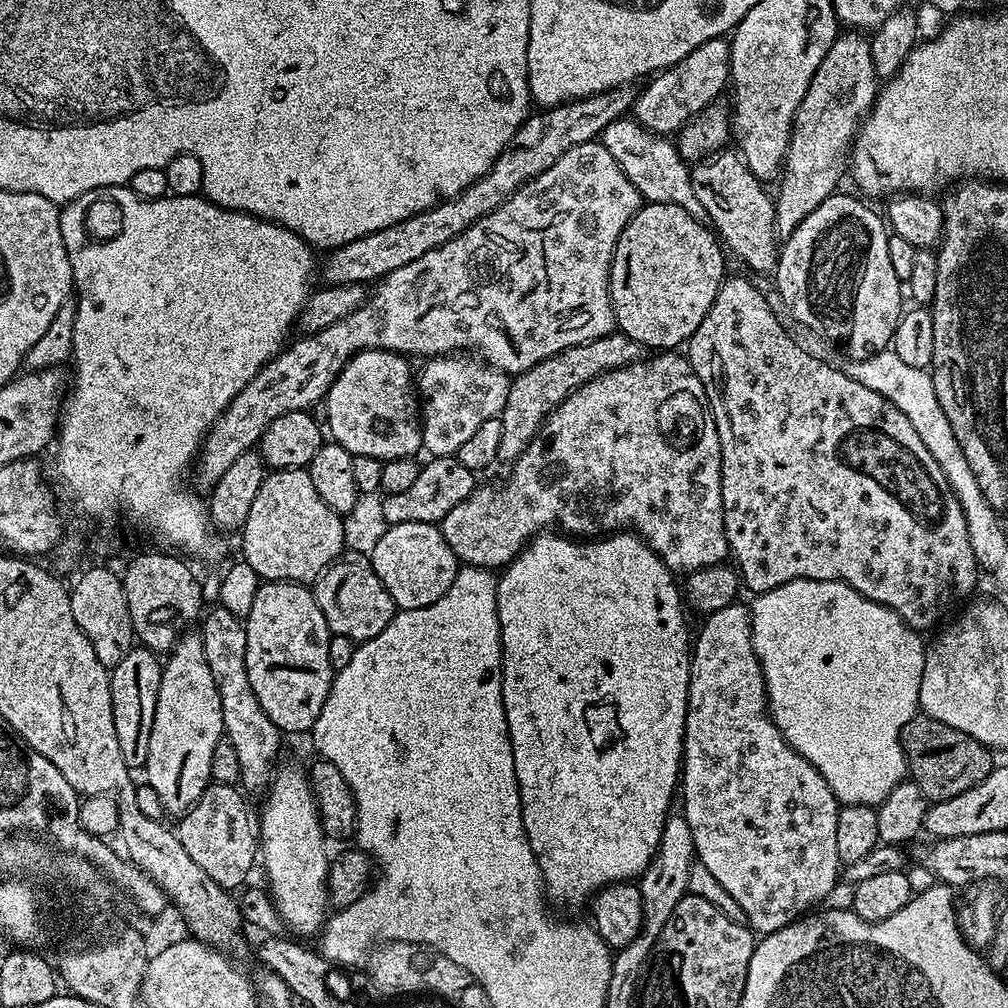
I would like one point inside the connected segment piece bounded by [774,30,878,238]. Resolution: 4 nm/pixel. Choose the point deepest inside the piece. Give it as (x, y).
(841, 94)

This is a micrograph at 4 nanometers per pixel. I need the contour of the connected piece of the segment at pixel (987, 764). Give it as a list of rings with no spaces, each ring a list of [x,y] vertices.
[[[923,714],[914,715],[906,722],[900,731],[900,744],[908,761],[907,775],[929,802],[949,800],[970,790],[970,786],[978,786],[994,767],[993,753],[982,742],[970,738],[970,734],[962,734],[962,730],[954,730],[954,726],[946,726],[946,722],[938,722],[938,718]]]

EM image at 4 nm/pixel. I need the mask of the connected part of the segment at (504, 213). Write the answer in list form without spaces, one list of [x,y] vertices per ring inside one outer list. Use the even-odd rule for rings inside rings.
[[[591,140],[582,142],[578,146],[570,146],[570,150],[566,150],[562,154],[562,158],[558,158],[558,162],[554,162],[554,166],[550,166],[550,170],[542,170],[542,174],[538,174],[533,180],[522,185],[507,200],[503,200],[494,211],[483,216],[481,220],[475,220],[466,230],[462,230],[462,234],[458,234],[458,238],[450,238],[450,242],[446,242],[441,248],[430,250],[430,254],[422,254],[422,258],[417,258],[415,262],[409,262],[398,270],[390,270],[390,274],[375,281],[374,287],[367,293],[364,304],[358,306],[358,310],[354,310],[354,314],[342,318],[342,322],[334,322],[334,326],[330,326],[326,330],[301,335],[299,337],[301,340],[294,341],[295,339],[293,339],[271,362],[262,366],[262,370],[258,370],[256,377],[233,398],[228,409],[215,420],[212,429],[208,431],[203,444],[200,445],[198,459],[194,464],[194,484],[195,476],[197,484],[195,487],[204,488],[204,490],[213,488],[216,480],[222,478],[222,474],[226,474],[226,470],[230,470],[230,465],[239,456],[253,451],[259,445],[262,434],[268,429],[270,422],[274,422],[274,418],[282,418],[282,414],[291,412],[303,412],[321,403],[327,397],[330,386],[336,380],[336,375],[344,369],[351,356],[356,355],[357,352],[384,350],[408,356],[422,355],[425,358],[465,352],[475,354],[483,363],[492,365],[502,373],[515,374],[530,370],[530,366],[534,366],[570,346],[578,346],[590,342],[594,338],[608,336],[616,328],[612,299],[608,289],[612,255],[622,230],[626,230],[626,226],[641,207],[642,197],[638,194],[638,190],[630,182],[630,178],[626,178],[626,174],[622,174],[618,162],[614,162],[614,154],[610,154],[610,150],[606,150],[604,144]],[[492,320],[500,323],[500,328],[508,335],[508,340],[492,340]]]

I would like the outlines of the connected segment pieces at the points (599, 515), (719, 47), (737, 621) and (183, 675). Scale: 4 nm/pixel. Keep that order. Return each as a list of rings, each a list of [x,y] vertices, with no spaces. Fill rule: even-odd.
[[[660,350],[647,357],[652,364],[652,372],[646,372],[646,368],[640,368],[636,372],[627,372],[624,368],[615,368],[609,372],[604,372],[601,376],[594,377],[590,382],[586,382],[578,390],[571,392],[567,398],[562,401],[557,408],[553,410],[540,429],[536,431],[536,437],[522,450],[522,454],[511,461],[508,472],[508,481],[501,488],[484,488],[477,486],[446,518],[442,518],[438,525],[441,534],[446,538],[450,550],[454,550],[457,561],[461,565],[471,566],[473,568],[487,568],[489,570],[500,570],[512,563],[523,548],[528,547],[529,540],[541,535],[548,534],[555,530],[568,538],[600,538],[605,534],[615,534],[621,530],[634,530],[635,535],[641,540],[646,541],[654,554],[664,565],[669,568],[673,574],[687,574],[697,572],[699,568],[709,568],[715,564],[725,563],[729,559],[728,539],[724,529],[724,515],[722,514],[722,454],[720,453],[720,443],[718,442],[718,430],[712,417],[712,407],[708,404],[706,390],[697,376],[692,375],[691,368],[688,367],[688,361],[679,351]],[[634,376],[652,376],[652,464],[646,468],[646,472],[632,472],[628,464],[618,462],[618,454],[610,454],[610,434],[600,434],[600,432],[610,432],[610,392],[614,392],[614,382],[624,382],[624,378],[634,378]]]
[[[724,38],[702,42],[702,46],[698,46],[698,50],[690,50],[690,54],[682,58],[682,62],[655,73],[645,84],[648,85],[644,89],[639,89],[631,115],[650,132],[679,133],[699,112],[717,103],[721,99],[720,91],[729,87],[730,43]]]
[[[737,602],[707,613],[705,620],[708,621],[694,636],[684,723],[682,814],[690,826],[695,859],[710,870],[714,882],[738,902],[753,933],[767,934],[782,930],[811,913],[820,906],[815,904],[824,899],[825,903],[837,891],[836,876],[838,880],[842,872],[836,845],[841,805],[826,778],[788,745],[768,714],[762,666],[752,645],[752,614],[742,604]]]
[[[192,630],[181,635],[172,645],[172,651],[167,653],[162,667],[164,673],[158,686],[158,706],[154,710],[154,726],[150,726],[150,754],[146,758],[143,771],[148,772],[146,782],[158,794],[165,813],[169,817],[179,818],[208,789],[212,780],[210,758],[214,758],[214,746],[218,746],[218,742],[225,735],[224,719],[222,702],[218,698],[218,686],[214,686],[214,674],[210,674],[210,665],[206,663],[206,650],[202,646],[199,631]]]

